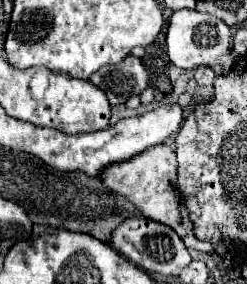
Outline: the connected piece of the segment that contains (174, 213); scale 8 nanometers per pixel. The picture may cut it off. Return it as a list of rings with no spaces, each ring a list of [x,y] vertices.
[[[158,144],[154,148],[148,148],[146,152],[138,154],[136,158],[132,160],[126,160],[126,162],[120,162],[120,164],[112,164],[106,168],[106,172],[102,172],[102,180],[104,184],[114,190],[114,192],[120,192],[124,196],[128,196],[132,200],[132,204],[136,204],[144,216],[160,222],[160,224],[166,224],[170,226],[174,232],[178,232],[178,236],[182,238],[182,242],[192,248],[192,250],[198,250],[198,252],[216,252],[216,246],[210,244],[210,242],[202,242],[194,236],[194,228],[192,228],[192,222],[188,218],[188,210],[186,206],[182,204],[182,196],[178,194],[176,190],[176,158],[168,158],[168,156],[176,156],[174,150],[166,144]]]

